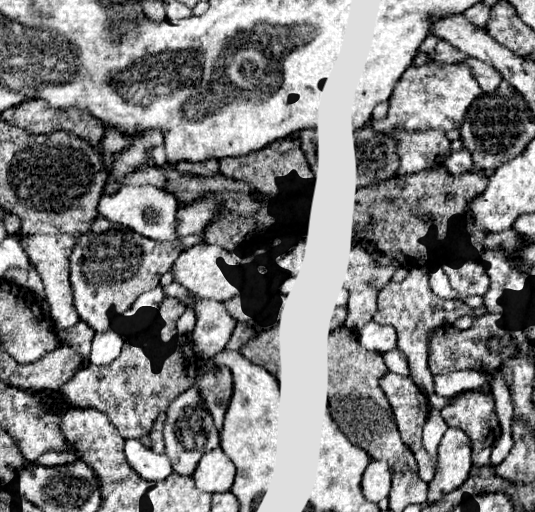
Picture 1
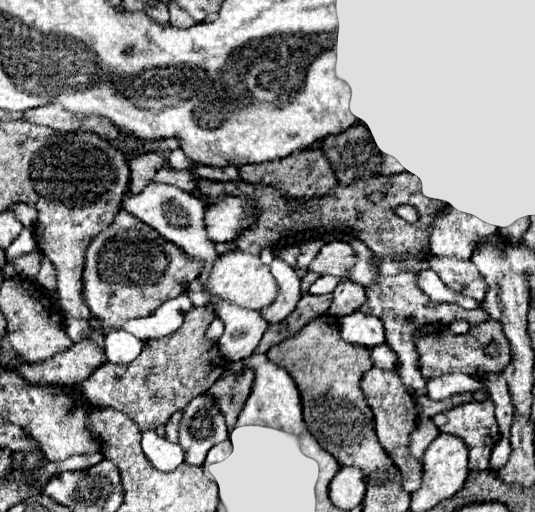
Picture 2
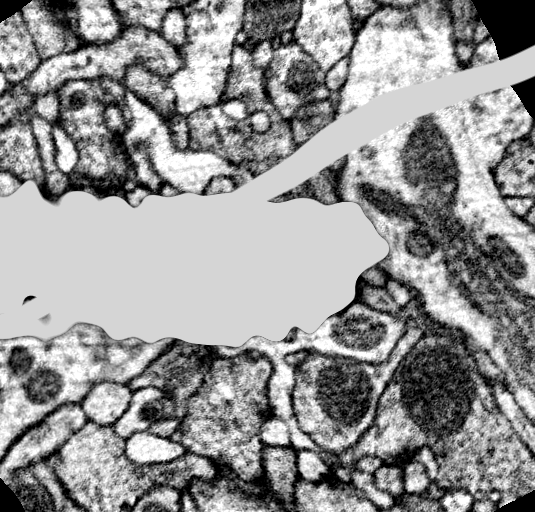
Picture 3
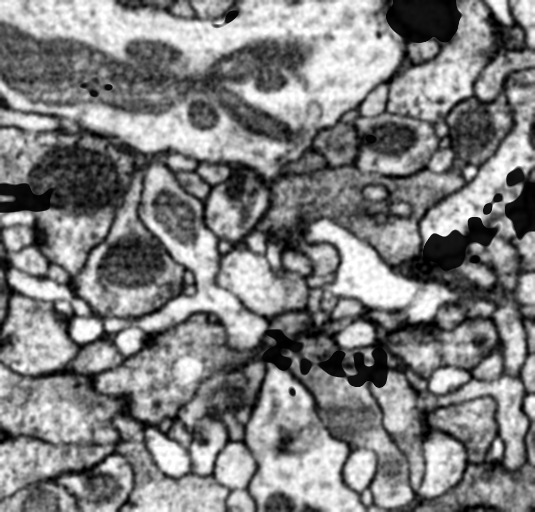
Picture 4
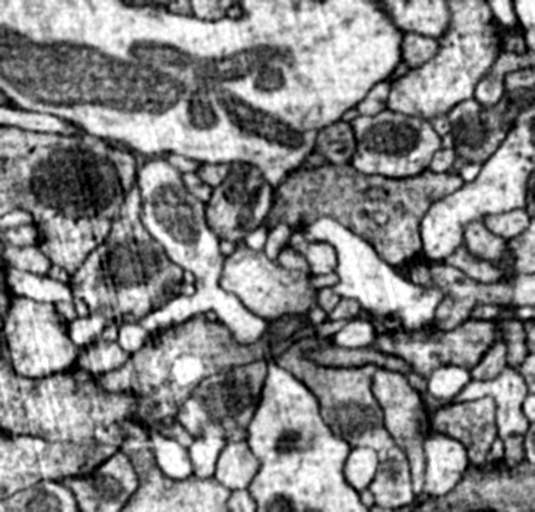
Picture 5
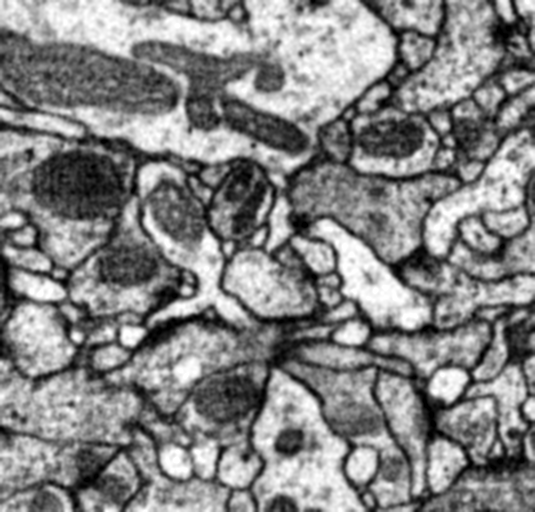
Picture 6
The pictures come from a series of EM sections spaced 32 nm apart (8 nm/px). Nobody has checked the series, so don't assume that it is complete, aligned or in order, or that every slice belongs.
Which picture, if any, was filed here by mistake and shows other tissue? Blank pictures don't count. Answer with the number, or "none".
none

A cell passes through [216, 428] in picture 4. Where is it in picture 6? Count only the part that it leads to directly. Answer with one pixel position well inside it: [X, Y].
[205, 455]

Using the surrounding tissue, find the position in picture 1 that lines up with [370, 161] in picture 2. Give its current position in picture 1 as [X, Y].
[381, 162]

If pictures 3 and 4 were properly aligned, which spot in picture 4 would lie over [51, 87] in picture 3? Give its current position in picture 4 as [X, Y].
[502, 358]

